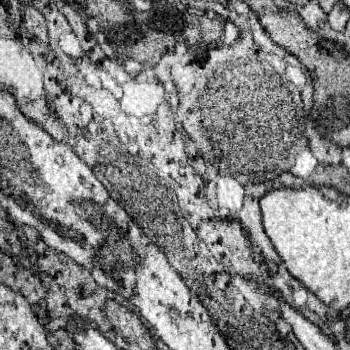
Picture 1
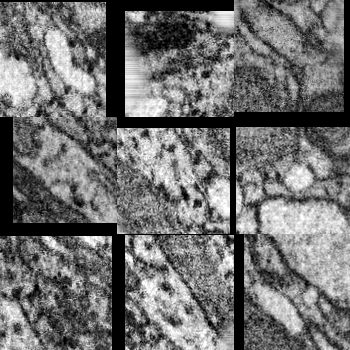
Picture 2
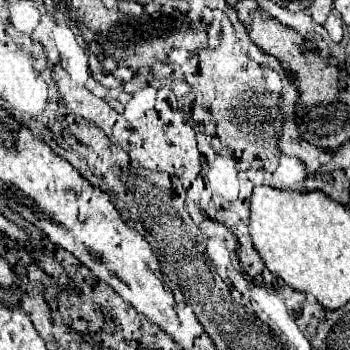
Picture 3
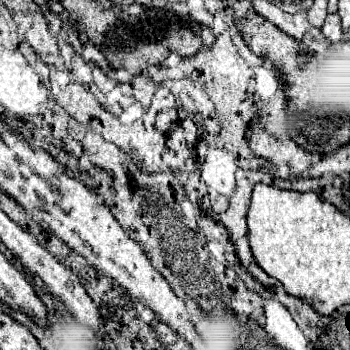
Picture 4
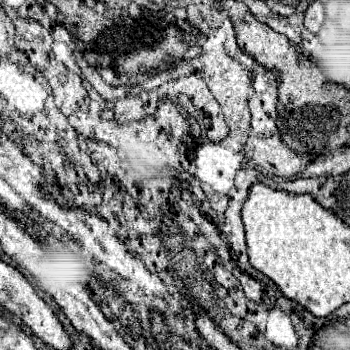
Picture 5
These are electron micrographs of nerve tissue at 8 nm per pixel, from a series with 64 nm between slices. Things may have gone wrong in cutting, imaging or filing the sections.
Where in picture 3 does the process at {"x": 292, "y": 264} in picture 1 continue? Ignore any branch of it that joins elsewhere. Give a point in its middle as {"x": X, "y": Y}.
{"x": 318, "y": 247}

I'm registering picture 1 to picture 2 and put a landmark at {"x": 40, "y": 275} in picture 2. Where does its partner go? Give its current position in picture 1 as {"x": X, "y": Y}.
{"x": 45, "y": 273}

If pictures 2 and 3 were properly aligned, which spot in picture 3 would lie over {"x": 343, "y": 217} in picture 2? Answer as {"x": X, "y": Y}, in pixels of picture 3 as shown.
{"x": 341, "y": 208}

